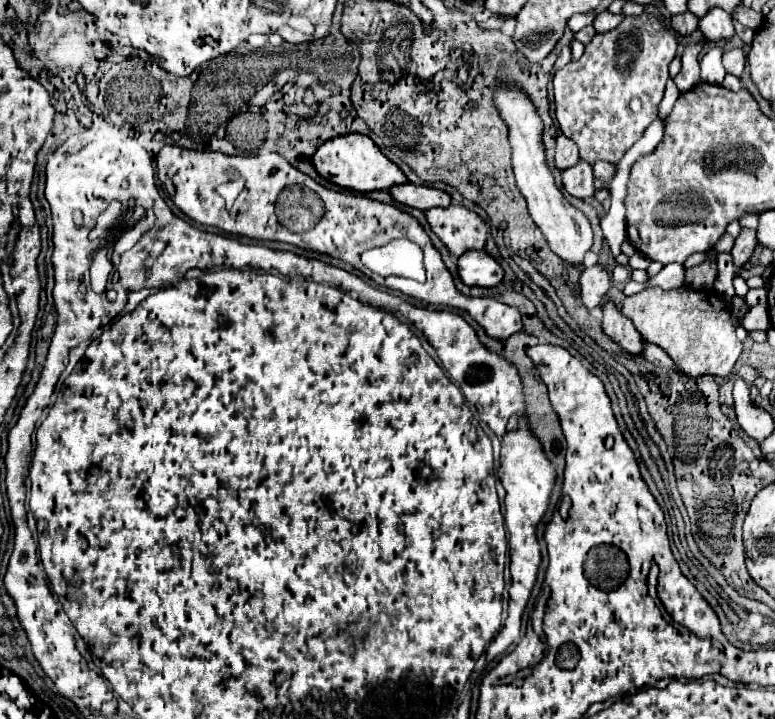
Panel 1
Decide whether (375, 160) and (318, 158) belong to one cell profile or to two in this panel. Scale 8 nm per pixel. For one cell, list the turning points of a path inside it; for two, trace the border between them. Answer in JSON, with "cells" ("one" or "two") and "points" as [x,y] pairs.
{"cells":"one","points":[[368,163],[340,146]]}

